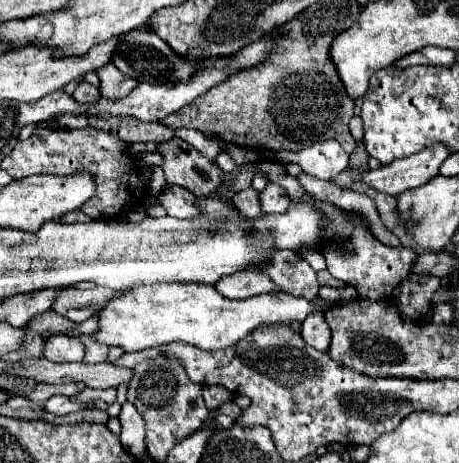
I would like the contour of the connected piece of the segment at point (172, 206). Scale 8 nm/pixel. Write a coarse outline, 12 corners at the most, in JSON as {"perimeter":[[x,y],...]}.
{"perimeter":[[165,187],[159,203],[167,215],[199,215],[197,197],[183,187]]}

